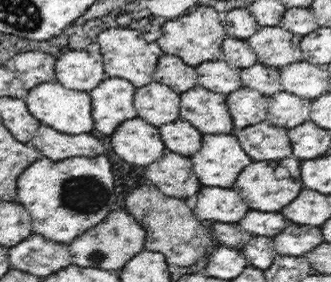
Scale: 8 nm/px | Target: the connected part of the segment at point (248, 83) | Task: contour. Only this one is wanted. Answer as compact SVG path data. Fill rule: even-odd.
M260 62L241 69L243 87L261 92L269 97L283 90L279 69Z

